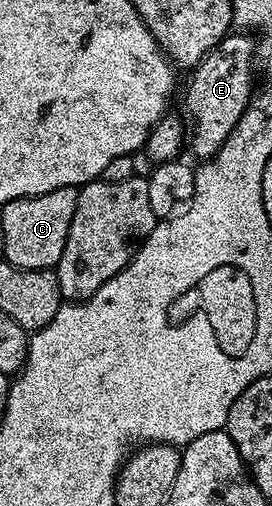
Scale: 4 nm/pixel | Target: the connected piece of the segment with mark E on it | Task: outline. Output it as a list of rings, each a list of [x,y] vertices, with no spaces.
[[[241,31],[230,32],[188,74],[189,86],[185,89],[185,113],[187,118],[187,145],[197,159],[216,155],[219,147],[231,135],[235,123],[249,106],[255,89],[255,41]]]

